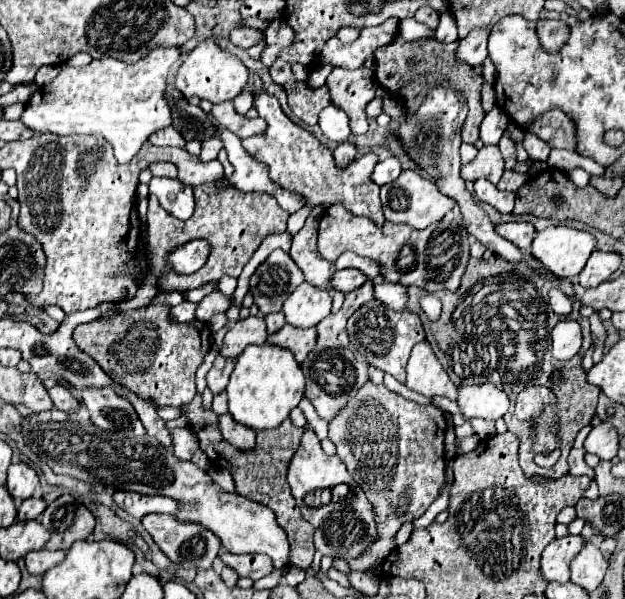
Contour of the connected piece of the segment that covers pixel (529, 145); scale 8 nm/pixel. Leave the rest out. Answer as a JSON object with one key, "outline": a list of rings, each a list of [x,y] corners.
{"outline":[[[525,132],[525,138],[523,138],[523,148],[527,150],[529,158],[533,160],[547,160],[549,152],[551,152],[551,146],[547,146],[547,142],[543,142],[539,136],[531,134],[531,132]]]}

